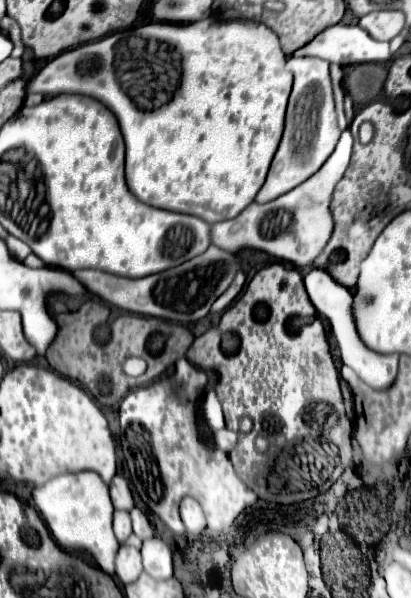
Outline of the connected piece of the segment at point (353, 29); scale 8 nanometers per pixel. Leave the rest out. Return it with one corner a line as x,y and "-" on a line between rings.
336,24
326,28
294,54
321,58
342,66
360,62
388,62
392,58
388,42
374,40
358,24

